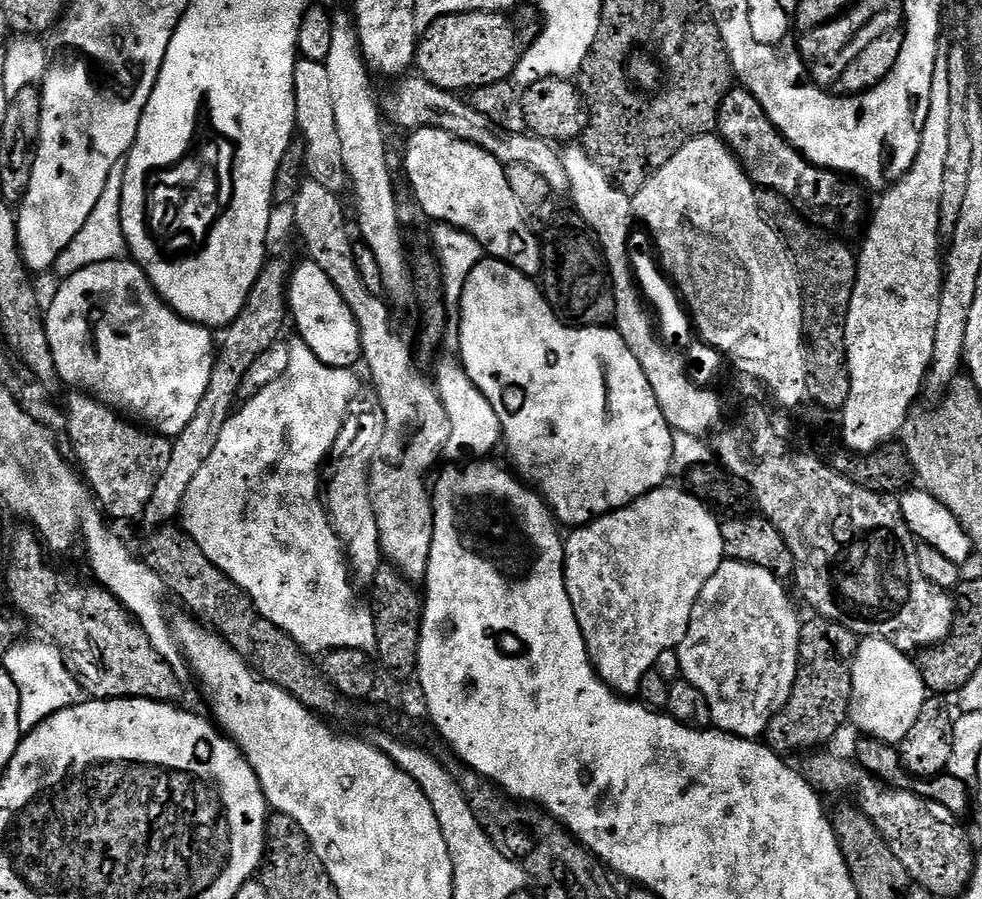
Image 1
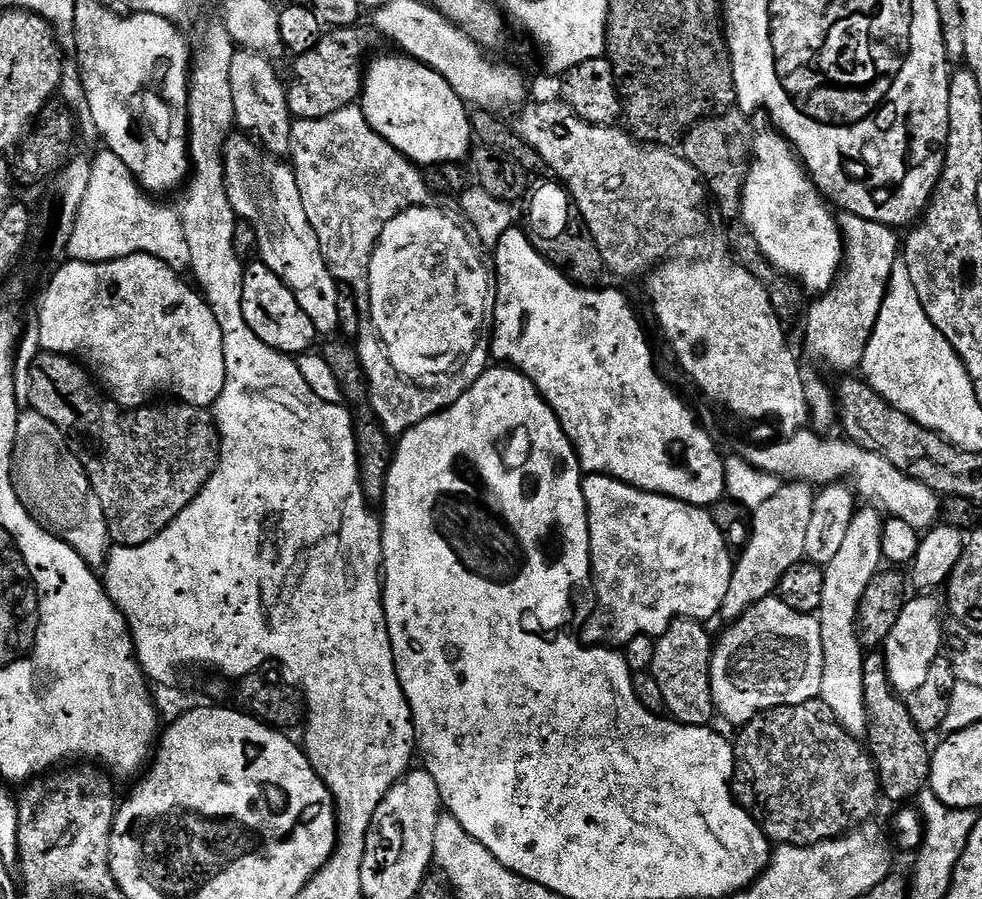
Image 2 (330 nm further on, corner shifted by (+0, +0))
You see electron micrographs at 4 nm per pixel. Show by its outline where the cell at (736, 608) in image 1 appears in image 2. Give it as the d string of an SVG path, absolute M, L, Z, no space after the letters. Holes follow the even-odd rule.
M775 595L758 602L746 614L731 621L715 641L712 650L712 701L716 712L728 724L749 724L761 712L782 706L798 706L817 699L822 686L822 630L815 615L795 612Z

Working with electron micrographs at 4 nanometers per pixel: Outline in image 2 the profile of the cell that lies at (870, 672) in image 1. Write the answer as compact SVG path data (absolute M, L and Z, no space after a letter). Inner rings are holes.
M920 594L917 595L915 598L917 600L909 599L907 603L905 603L904 608L898 614L898 622L894 622L894 630L890 630L890 634L888 635L888 639L884 641L882 645L882 651L884 657L886 658L886 662L888 663L888 673L890 674L890 682L896 688L896 691L901 694L907 694L909 692L913 692L914 690L918 690L918 686L922 686L922 682L926 682L926 674L930 671L930 662L934 662L934 658L938 655L941 655L942 652L942 645L945 643L946 636L945 633L942 631L942 624L940 628L940 608L942 612L942 604L935 600L935 595L932 594Z

